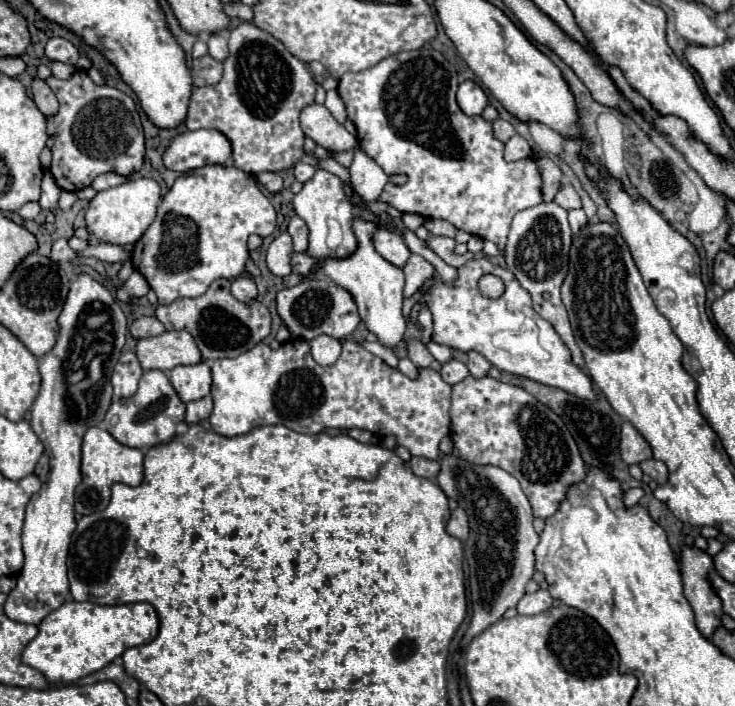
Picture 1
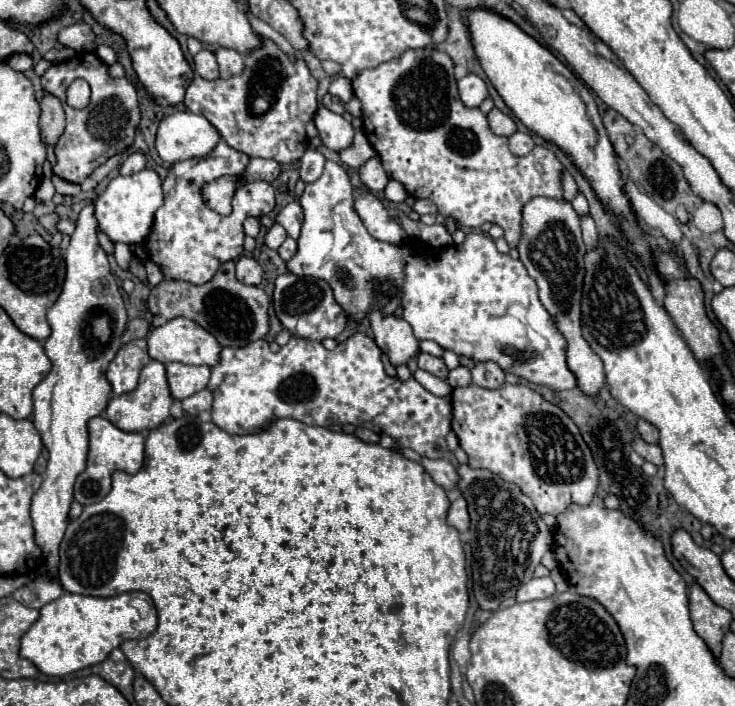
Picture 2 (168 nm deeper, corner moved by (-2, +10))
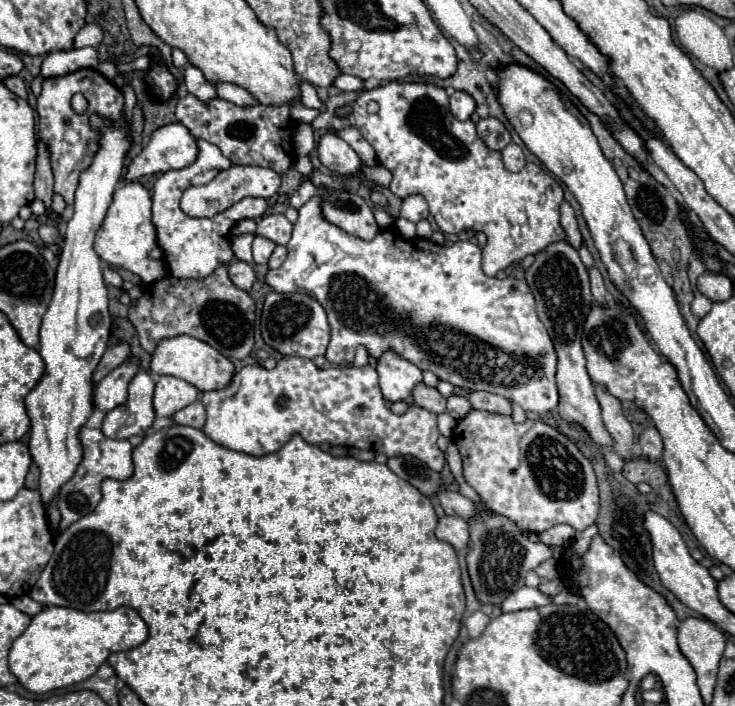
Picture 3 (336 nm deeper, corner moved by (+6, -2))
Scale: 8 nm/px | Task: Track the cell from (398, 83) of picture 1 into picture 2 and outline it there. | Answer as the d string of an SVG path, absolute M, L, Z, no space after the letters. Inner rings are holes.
M436 48L408 50L396 60L360 70L352 80L352 90L362 102L362 130L378 152L386 174L398 180L410 196L432 200L442 216L454 216L460 228L478 228L484 222L498 224L504 228L508 246L516 248L520 240L522 206L534 196L562 198L562 164L554 152L536 146L526 156L514 156L508 140L490 130L486 116L478 108L466 108L458 98L454 62L446 52Z

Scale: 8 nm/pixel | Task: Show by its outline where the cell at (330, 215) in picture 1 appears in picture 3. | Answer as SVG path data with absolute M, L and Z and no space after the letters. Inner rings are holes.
M318 188L320 196L310 198L300 210L298 210L298 222L294 224L294 232L292 238L288 242L288 258L284 260L284 264L276 270L268 270L266 272L266 284L280 294L288 294L288 292L304 292L308 296L312 296L314 300L318 300L322 304L322 308L328 314L328 322L332 328L332 338L326 350L326 360L332 364L340 364L340 366L348 366L354 362L354 354L358 346L364 346L368 350L368 354L378 360L384 352L392 350L396 352L396 356L416 364L420 370L430 370L438 376L438 380L446 380L458 388L476 392L476 390L484 390L484 392L492 392L492 394L500 394L504 398L508 398L510 402L520 404L526 412L550 412L558 406L558 390L556 390L556 352L552 346L552 340L544 328L544 324L538 320L536 314L536 304L534 304L534 296L526 284L526 280L516 280L516 278L506 278L506 280L498 280L498 278L488 278L482 268L480 268L480 260L482 260L482 250L478 244L472 244L470 240L458 240L452 246L440 246L432 240L424 240L424 238L414 238L414 240L406 240L402 236L398 236L398 232L392 232L388 228L382 228L374 240L360 240L356 236L346 234L344 230L340 230L334 224L328 224L322 218L320 212L320 204L322 198L326 196L326 188Z

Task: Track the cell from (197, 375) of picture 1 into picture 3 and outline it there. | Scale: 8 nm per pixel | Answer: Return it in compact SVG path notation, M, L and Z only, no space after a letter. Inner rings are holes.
M160 376L154 390L156 416L174 416L198 398L198 390L176 376Z

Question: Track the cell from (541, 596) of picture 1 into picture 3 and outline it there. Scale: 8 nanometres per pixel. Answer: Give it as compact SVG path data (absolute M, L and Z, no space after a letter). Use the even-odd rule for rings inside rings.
M522 586L516 592L512 592L504 602L502 602L502 612L516 612L516 610L526 610L526 608L540 608L550 604L552 598L542 594L538 588L528 588Z

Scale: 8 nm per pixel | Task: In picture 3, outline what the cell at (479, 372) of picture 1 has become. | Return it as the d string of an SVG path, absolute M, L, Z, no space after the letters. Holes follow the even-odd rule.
M472 392L470 394L470 404L474 406L474 410L486 410L486 412L502 414L502 416L512 416L512 404L498 394Z

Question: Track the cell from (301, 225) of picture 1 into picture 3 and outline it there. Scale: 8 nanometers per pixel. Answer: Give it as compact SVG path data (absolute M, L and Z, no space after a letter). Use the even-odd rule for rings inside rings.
M268 214L268 216L260 218L256 234L264 236L276 244L288 244L290 234L292 234L292 224L286 220L284 214Z

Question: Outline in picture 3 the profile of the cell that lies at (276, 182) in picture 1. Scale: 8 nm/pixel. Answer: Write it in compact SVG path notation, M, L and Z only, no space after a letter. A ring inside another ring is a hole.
M232 164L228 170L222 170L212 182L204 186L192 186L182 194L180 208L184 214L194 216L194 218L210 218L218 212L228 210L236 202L248 196L256 198L270 198L278 192L280 188L280 174L276 174L270 168L260 168L260 166L242 166L242 164Z

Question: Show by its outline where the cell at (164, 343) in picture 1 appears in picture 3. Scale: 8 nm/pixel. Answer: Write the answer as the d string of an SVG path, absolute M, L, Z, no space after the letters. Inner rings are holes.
M176 336L176 338L166 338L158 344L156 352L152 354L150 372L182 378L190 382L194 388L198 388L200 392L208 392L208 390L228 388L228 384L232 384L232 376L236 370L234 364L224 354L216 352L216 348L212 348L210 344L192 336Z

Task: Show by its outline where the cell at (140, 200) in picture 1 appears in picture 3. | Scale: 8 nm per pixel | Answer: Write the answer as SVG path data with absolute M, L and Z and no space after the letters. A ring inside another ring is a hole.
M124 182L114 192L114 202L108 208L106 220L96 234L94 250L106 264L114 268L130 270L132 274L140 276L144 284L152 284L168 274L166 264L162 260L152 260L150 250L158 244L156 230L152 224L152 196L140 182Z

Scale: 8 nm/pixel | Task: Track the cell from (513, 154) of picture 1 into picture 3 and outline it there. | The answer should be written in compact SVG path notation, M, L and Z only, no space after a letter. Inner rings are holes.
M508 144L504 150L502 150L502 160L504 160L504 166L506 170L510 172L520 172L526 164L526 158L524 158L524 152L518 144Z

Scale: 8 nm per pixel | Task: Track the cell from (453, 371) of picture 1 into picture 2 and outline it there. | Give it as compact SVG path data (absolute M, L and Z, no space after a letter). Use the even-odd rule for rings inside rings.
M458 366L458 368L450 370L450 374L448 374L448 384L452 388L456 388L456 386L468 386L470 380L472 380L470 378L470 370L466 366Z

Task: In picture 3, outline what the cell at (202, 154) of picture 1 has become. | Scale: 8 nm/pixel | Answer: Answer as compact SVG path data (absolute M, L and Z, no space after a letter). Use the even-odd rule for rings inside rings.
M180 122L154 130L148 146L132 160L126 180L138 180L146 174L164 174L190 166L198 156L194 136Z

